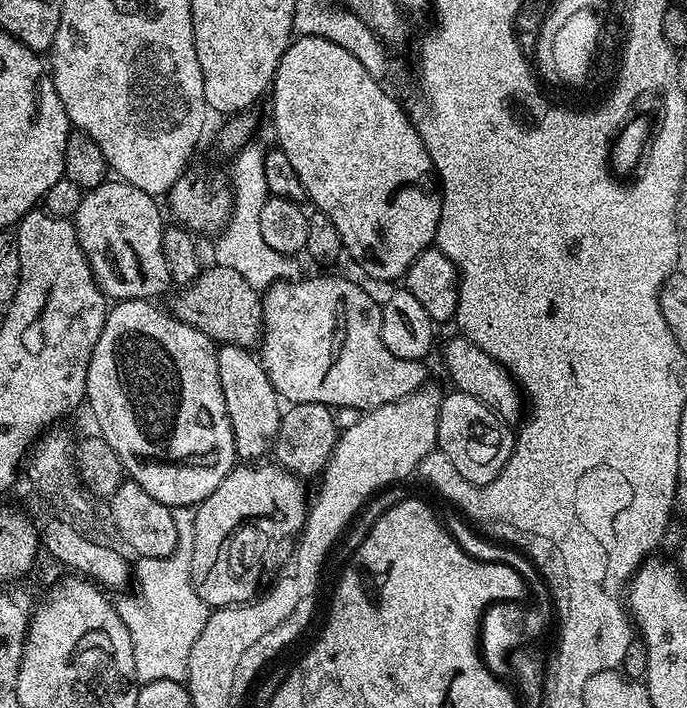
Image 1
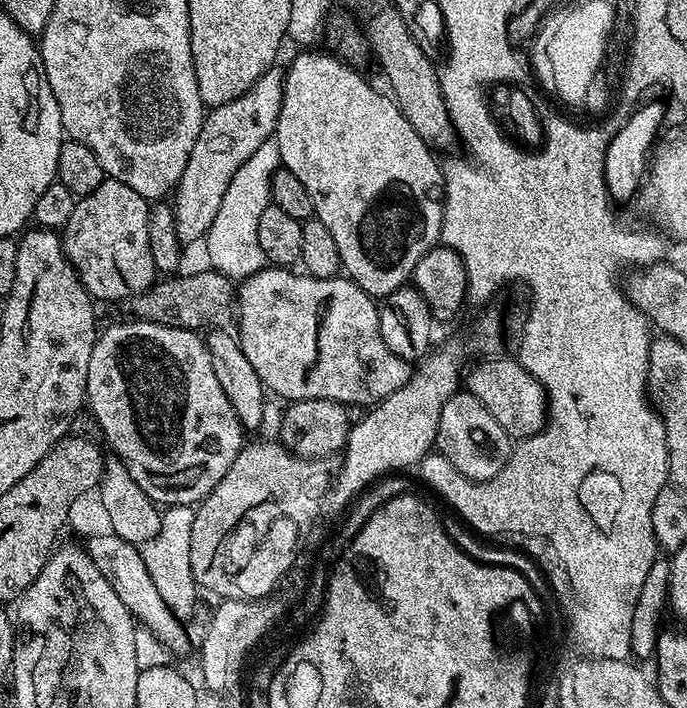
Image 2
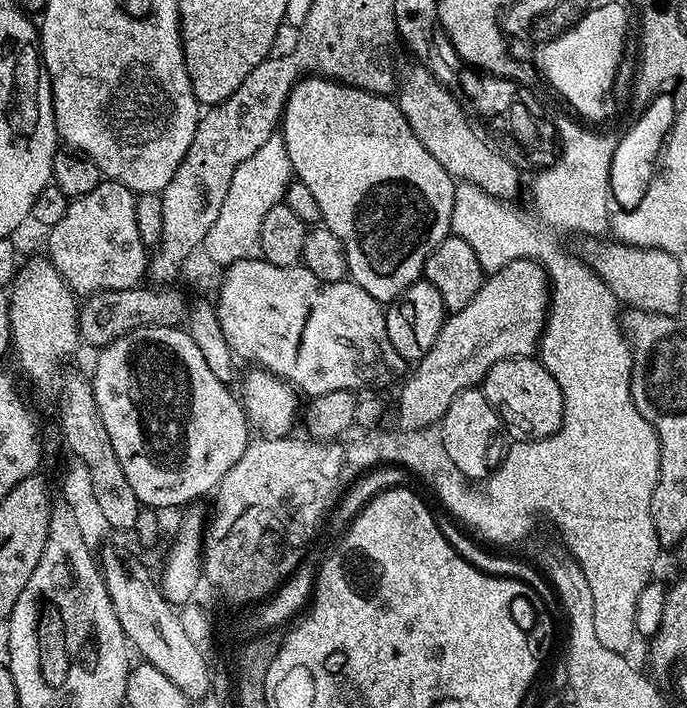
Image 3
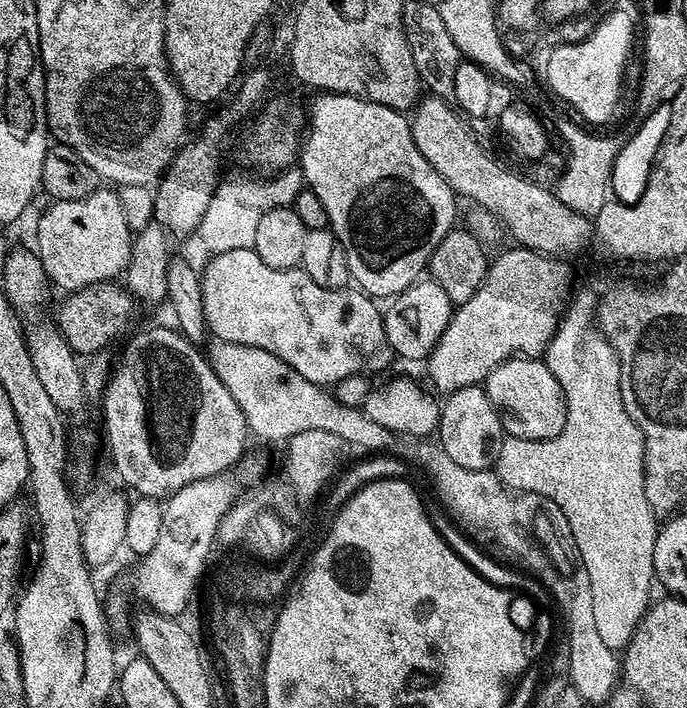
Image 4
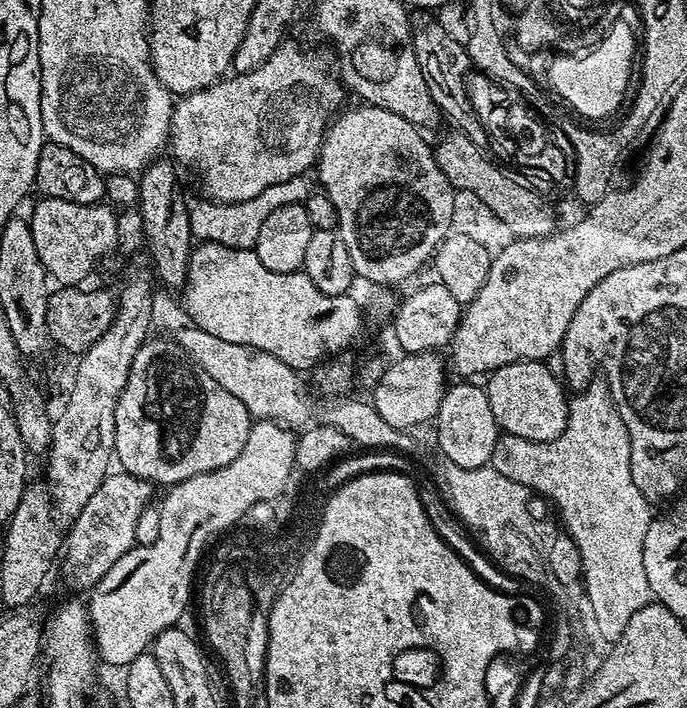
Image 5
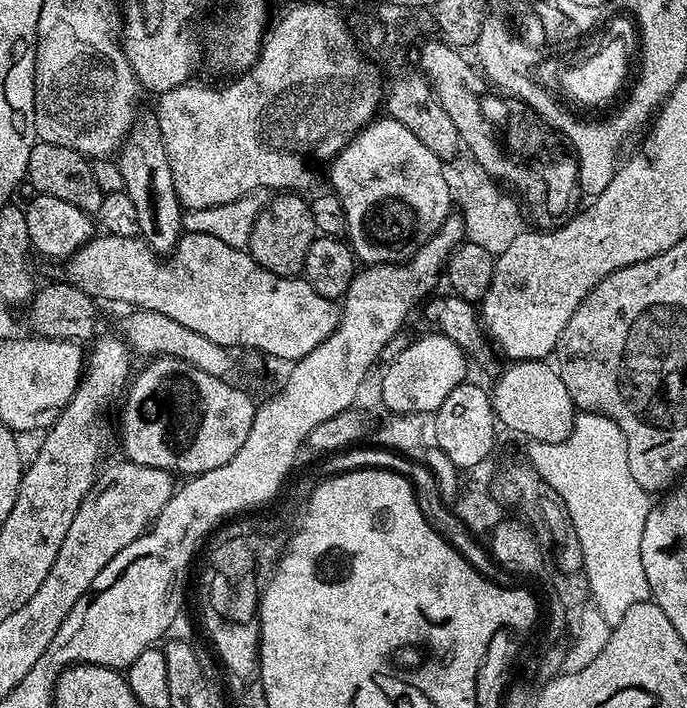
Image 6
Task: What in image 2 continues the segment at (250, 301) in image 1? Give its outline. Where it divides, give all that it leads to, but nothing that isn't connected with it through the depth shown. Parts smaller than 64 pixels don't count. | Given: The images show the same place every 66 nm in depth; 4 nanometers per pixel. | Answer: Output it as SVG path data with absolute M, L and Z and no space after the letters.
M205 270L196 272L193 276L176 274L171 278L157 279L152 287L142 294L133 296L127 301L131 315L138 320L154 322L171 328L186 328L189 330L211 330L228 328L234 320L234 284L220 272Z

